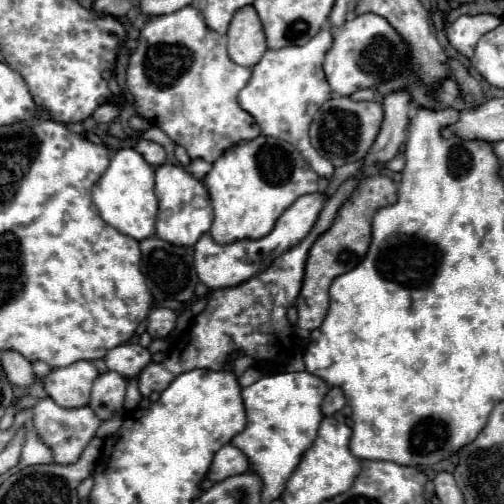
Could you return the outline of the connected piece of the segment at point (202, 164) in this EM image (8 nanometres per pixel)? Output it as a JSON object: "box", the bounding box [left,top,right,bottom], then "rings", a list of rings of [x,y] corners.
{"box":[185,159,211,179],"rings":[[[193,159],[191,165],[185,167],[185,169],[189,169],[189,173],[193,173],[193,177],[203,179],[205,173],[211,169],[211,163],[207,163],[207,161],[203,161],[203,159]]]}

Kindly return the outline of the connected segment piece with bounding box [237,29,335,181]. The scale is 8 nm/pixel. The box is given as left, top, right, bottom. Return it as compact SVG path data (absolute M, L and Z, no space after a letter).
M321 29L309 43L297 47L283 47L283 49L267 49L261 61L253 67L253 75L249 83L239 91L239 105L257 121L263 135L289 141L301 149L305 161L309 161L311 169L323 177L333 177L335 167L325 161L311 145L309 145L309 125L313 121L313 113L329 99L329 85L325 83L325 97L321 97L321 77L323 73L323 59L325 53L331 49L333 37L329 29Z

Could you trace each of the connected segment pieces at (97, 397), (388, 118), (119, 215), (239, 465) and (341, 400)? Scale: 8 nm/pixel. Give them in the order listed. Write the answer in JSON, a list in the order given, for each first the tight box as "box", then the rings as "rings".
[{"box":[89,371,127,421],"rings":[[[115,371],[101,373],[93,383],[89,407],[97,413],[101,421],[105,421],[123,409],[125,393],[127,393],[127,381],[119,373]]]},{"box":[365,89,411,163],"rings":[[[403,89],[403,91],[393,91],[385,95],[383,111],[385,111],[385,119],[371,151],[365,157],[367,163],[387,163],[397,155],[399,145],[407,137],[407,125],[411,119],[409,117],[411,113],[409,91]]]},{"box":[93,149,157,241],"rings":[[[121,149],[111,157],[109,169],[93,187],[93,203],[101,217],[117,231],[141,241],[155,235],[157,197],[153,191],[153,167],[133,149]]]},{"box":[207,445,249,483],"rings":[[[223,445],[213,457],[213,463],[209,467],[207,479],[211,479],[213,483],[219,483],[219,481],[223,481],[227,477],[245,473],[245,471],[249,471],[247,457],[237,447]]]},{"box":[323,387,345,415],"rings":[[[331,387],[323,399],[323,415],[333,415],[345,407],[345,395],[339,387]]]}]

